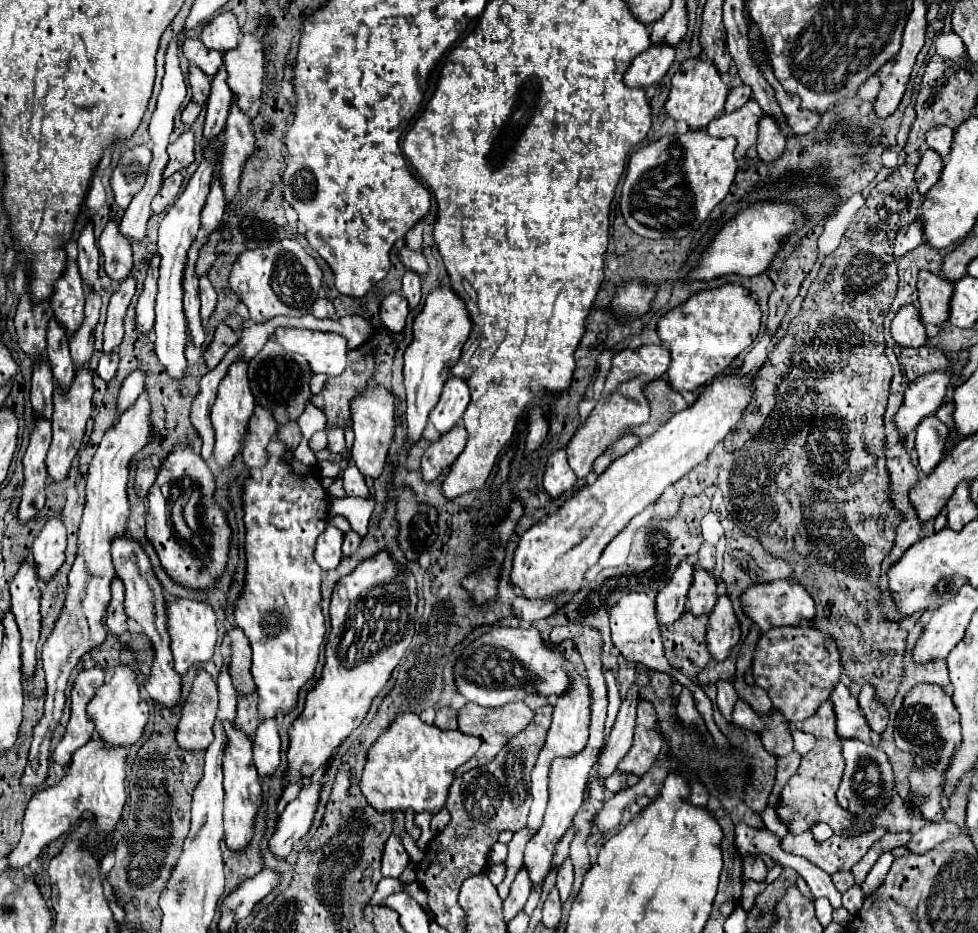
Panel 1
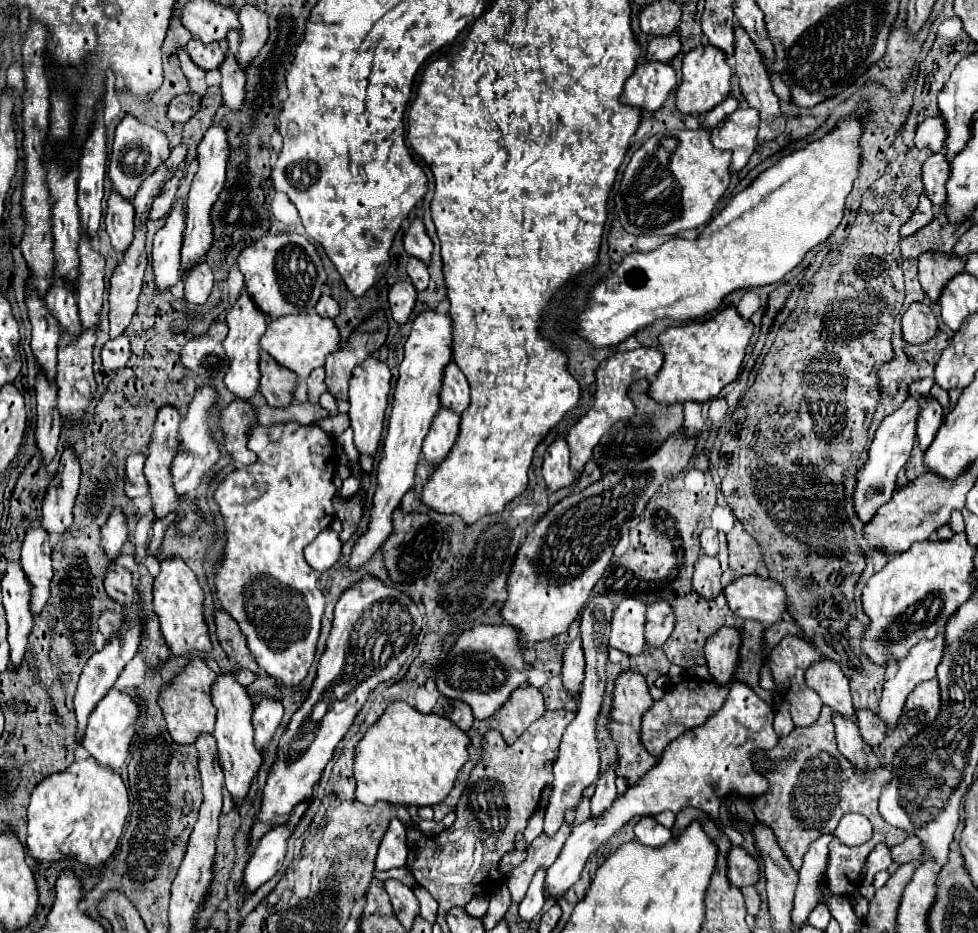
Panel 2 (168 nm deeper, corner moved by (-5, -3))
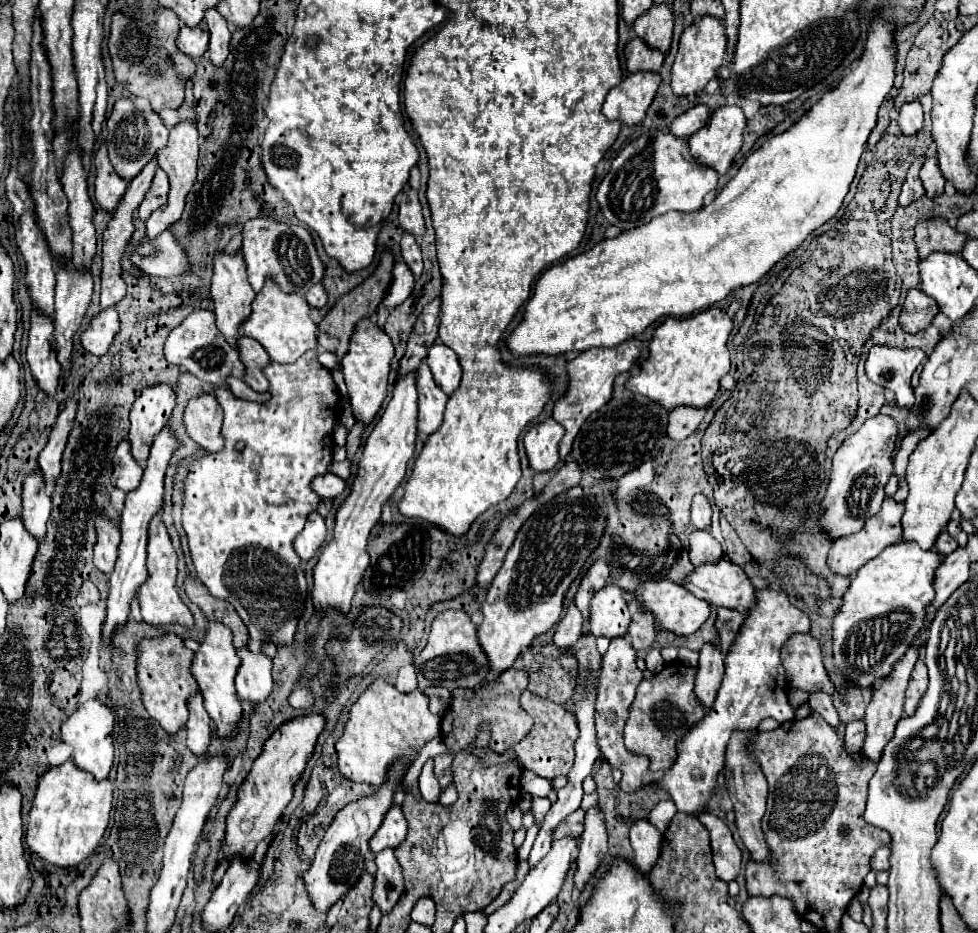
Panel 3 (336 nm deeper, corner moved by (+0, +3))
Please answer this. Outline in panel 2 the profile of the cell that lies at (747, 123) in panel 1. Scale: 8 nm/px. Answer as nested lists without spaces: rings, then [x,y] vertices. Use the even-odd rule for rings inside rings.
[[[745,107],[723,119],[723,123],[719,123],[715,131],[711,131],[711,143],[717,149],[733,151],[731,171],[741,171],[757,149],[757,125],[759,111]]]

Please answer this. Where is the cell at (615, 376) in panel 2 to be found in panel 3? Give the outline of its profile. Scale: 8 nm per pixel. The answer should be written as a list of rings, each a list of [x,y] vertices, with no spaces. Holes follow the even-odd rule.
[[[626,339],[624,343],[620,343],[614,349],[588,349],[584,353],[580,353],[578,357],[570,359],[566,363],[566,371],[568,371],[568,389],[566,393],[554,403],[552,409],[552,417],[564,427],[564,437],[560,441],[560,457],[564,459],[570,453],[570,445],[574,441],[574,437],[578,435],[578,429],[582,427],[582,421],[586,421],[586,417],[590,417],[590,413],[594,413],[594,409],[600,409],[602,405],[606,405],[606,401],[610,401],[612,397],[612,383],[614,377],[622,371],[630,371],[632,367],[636,367],[638,361],[648,357],[648,349],[644,347],[642,341],[638,339]]]

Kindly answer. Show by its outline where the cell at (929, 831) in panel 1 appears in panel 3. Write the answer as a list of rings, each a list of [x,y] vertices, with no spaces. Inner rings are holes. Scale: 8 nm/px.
[[[890,845],[878,849],[878,851],[870,857],[870,869],[876,871],[876,873],[878,873],[878,871],[888,871],[888,867],[890,867],[888,857],[890,857]]]

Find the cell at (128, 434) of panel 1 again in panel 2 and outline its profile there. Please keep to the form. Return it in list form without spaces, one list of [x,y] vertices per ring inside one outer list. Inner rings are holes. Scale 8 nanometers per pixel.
[[[113,507],[109,519],[101,529],[101,549],[105,551],[109,563],[115,563],[125,541],[127,541],[127,517],[121,507]]]

